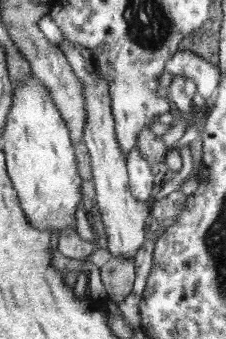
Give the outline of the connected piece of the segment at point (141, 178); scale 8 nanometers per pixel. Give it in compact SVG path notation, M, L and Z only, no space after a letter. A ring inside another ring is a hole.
M135 145L126 157L128 184L135 199L151 204L154 194L159 187L158 176L153 173L149 162L144 158L140 147Z

